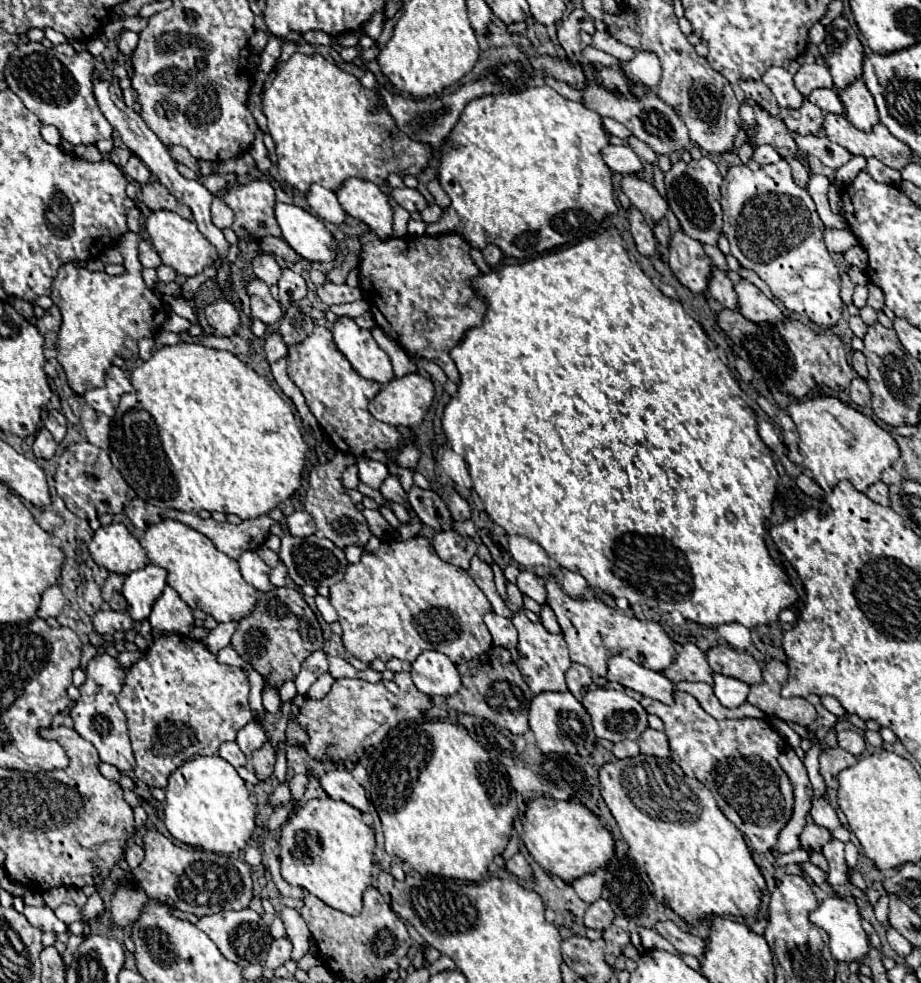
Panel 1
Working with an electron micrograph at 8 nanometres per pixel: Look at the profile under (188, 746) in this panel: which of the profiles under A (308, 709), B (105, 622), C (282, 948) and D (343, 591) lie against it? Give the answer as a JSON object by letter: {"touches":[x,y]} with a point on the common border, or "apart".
{"A":"apart","B":"apart","C":"apart","D":"apart"}

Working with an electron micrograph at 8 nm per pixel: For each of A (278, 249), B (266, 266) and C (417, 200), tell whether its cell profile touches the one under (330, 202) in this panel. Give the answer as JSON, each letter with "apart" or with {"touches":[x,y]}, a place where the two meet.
{"A":"apart","B":"apart","C":"apart"}

